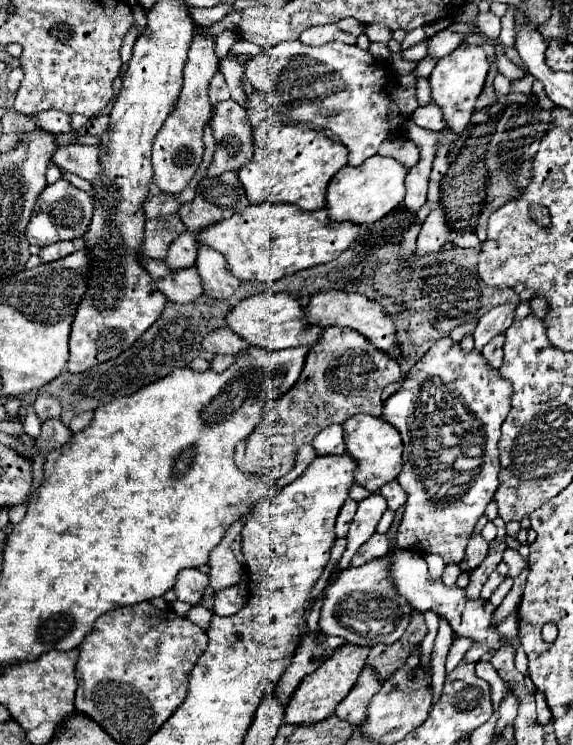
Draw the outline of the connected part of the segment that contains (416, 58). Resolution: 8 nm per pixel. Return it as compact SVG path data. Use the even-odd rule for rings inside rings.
M424 42L418 46L412 46L408 50L402 50L402 58L412 60L412 62L420 62L424 58Z

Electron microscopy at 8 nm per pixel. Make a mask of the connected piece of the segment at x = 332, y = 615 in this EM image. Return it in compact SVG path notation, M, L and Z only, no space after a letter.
M378 558L364 566L350 566L342 570L336 580L326 586L318 626L326 636L340 636L352 644L370 648L376 644L398 642L410 622L410 612L412 606L408 606L402 596L396 596L396 590L388 584L384 558Z

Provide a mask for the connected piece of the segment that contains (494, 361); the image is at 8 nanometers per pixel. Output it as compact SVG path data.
M498 334L490 344L484 346L482 350L482 356L486 360L486 364L492 368L492 370L498 370L500 364L502 364L502 344L504 344L504 334Z

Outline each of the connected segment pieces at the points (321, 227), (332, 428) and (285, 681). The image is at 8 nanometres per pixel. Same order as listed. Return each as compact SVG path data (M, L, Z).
M250 204L244 212L238 212L236 216L200 232L198 242L224 254L238 280L272 282L334 260L360 236L362 230L362 224L352 222L330 224L326 208L306 212L292 204Z
M330 424L320 432L312 446L316 448L318 454L342 454L346 444L344 444L344 426L342 424Z
M308 634L302 642L302 646L298 648L290 668L286 668L284 676L282 676L282 682L280 682L280 692L278 692L278 698L282 704L288 702L288 696L296 690L296 684L312 670L316 670L316 666L320 662L312 662L312 656L320 656L324 654L324 650L320 646L316 646L316 634Z

